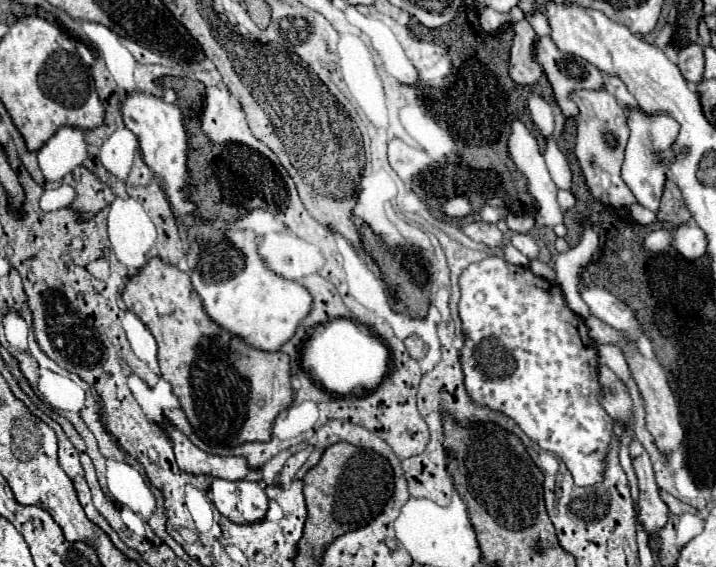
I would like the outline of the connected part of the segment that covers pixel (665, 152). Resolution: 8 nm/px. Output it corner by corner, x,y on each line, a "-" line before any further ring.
623,106
627,116
627,126
631,130
629,142
625,148
625,162
623,162
623,180
637,198
637,202
649,210
655,212
655,206
659,206
659,196
663,194
665,180
667,180
667,168
675,162
677,152
673,150
673,144
679,134
679,122
671,118
669,114
649,114
635,106

